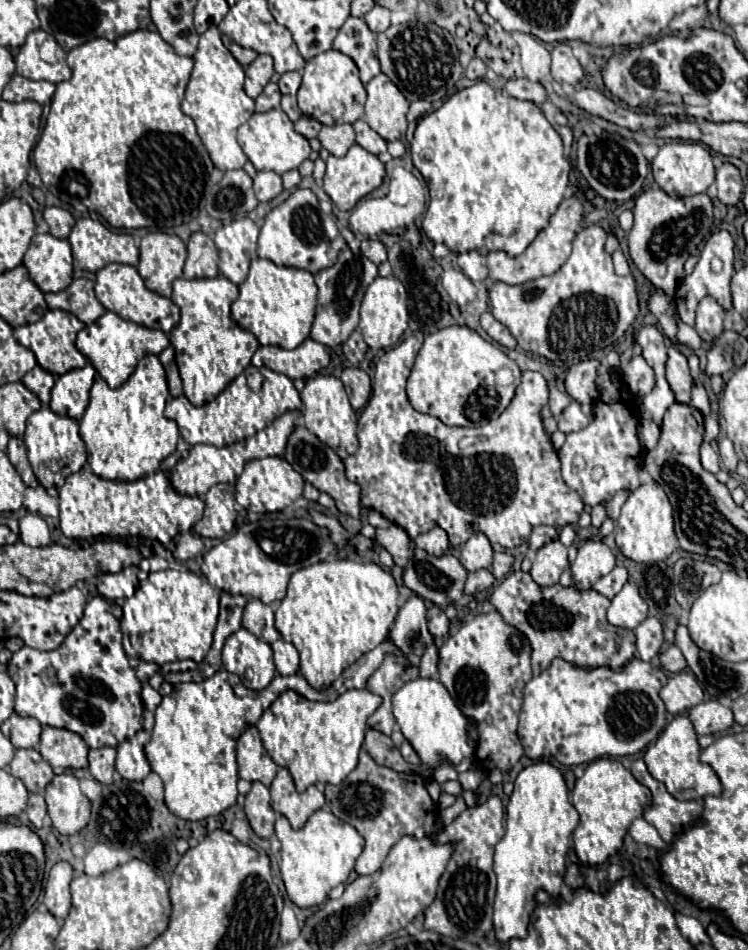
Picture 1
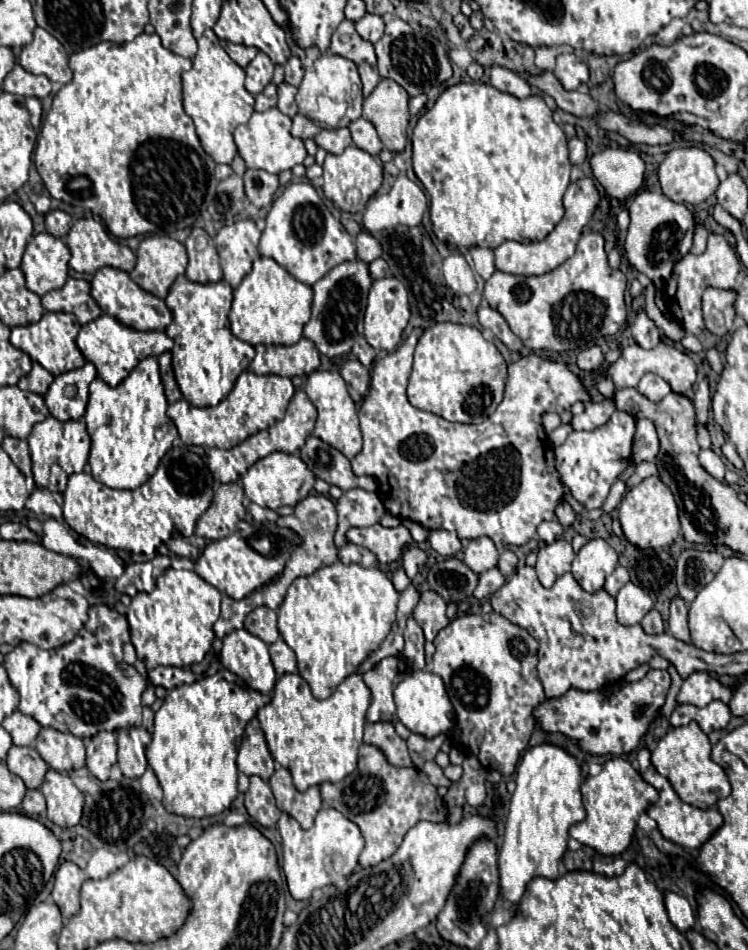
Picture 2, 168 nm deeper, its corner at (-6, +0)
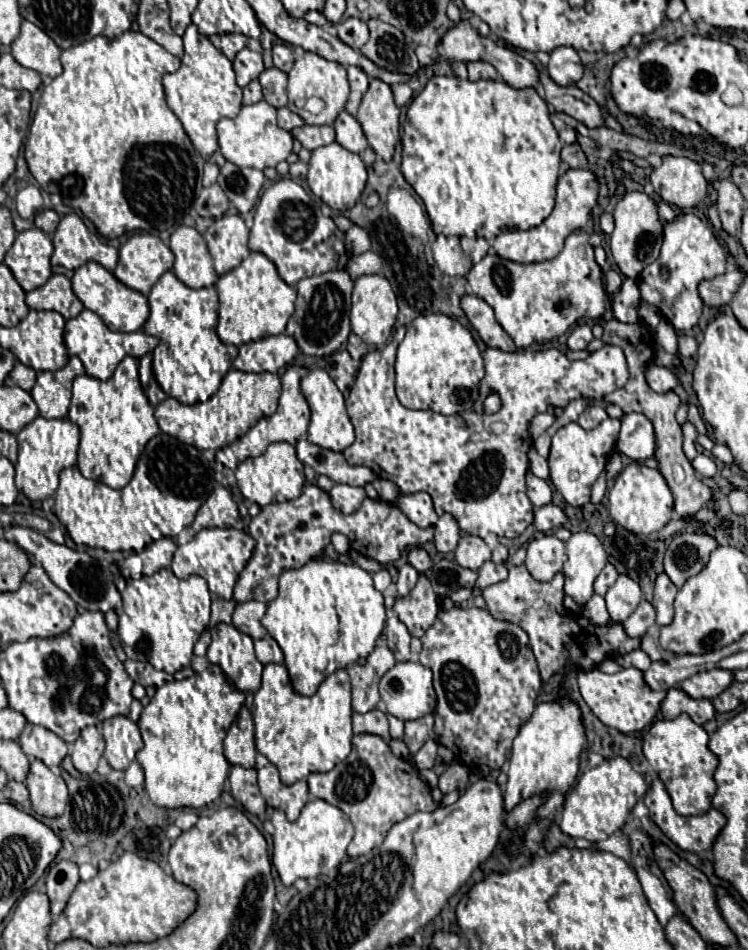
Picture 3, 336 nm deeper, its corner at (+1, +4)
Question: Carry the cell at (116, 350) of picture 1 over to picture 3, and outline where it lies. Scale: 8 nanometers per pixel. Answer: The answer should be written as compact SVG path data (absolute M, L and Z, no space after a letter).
M85 309L77 317L73 317L73 319L69 319L65 323L65 345L67 345L69 355L75 355L75 357L81 359L81 363L85 367L85 373L89 377L107 381L113 375L115 367L119 365L119 361L123 357L131 355L131 357L139 359L139 357L151 353L159 345L159 339L151 337L151 335L147 335L143 331L133 331L133 333L111 331L93 311Z

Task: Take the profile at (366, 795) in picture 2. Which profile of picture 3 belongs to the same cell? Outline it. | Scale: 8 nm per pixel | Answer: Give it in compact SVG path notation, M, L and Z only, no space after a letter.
M361 733L361 735L353 735L351 743L353 743L351 755L343 763L337 763L331 771L325 771L325 773L311 773L307 781L309 781L309 793L313 797L325 799L327 803L339 807L351 819L351 823L355 827L355 837L347 847L347 855L355 859L359 855L365 855L373 847L379 847L379 843L383 843L383 839L385 839L385 833L395 823L403 821L405 817L413 815L415 811L433 811L437 807L437 803L431 799L431 791L429 791L427 783L419 777L417 767L405 759L395 757L389 749L389 743L383 737L371 735L371 733Z

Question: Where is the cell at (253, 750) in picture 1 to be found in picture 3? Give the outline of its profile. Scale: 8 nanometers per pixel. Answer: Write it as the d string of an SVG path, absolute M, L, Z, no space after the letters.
M243 705L237 719L231 723L231 729L225 737L225 757L231 765L241 765L245 769L255 767L255 737L253 737L253 719L251 711Z

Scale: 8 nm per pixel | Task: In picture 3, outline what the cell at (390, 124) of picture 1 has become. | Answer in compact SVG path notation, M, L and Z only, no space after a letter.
M371 79L355 119L361 123L375 155L391 161L399 141L399 107L395 105L391 87L379 79Z

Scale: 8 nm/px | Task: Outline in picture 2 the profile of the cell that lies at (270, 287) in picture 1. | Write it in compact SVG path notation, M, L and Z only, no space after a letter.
M260 257L252 271L234 289L230 311L232 333L250 345L294 345L302 339L302 329L310 321L310 303L314 291L310 285L294 279L274 259Z

